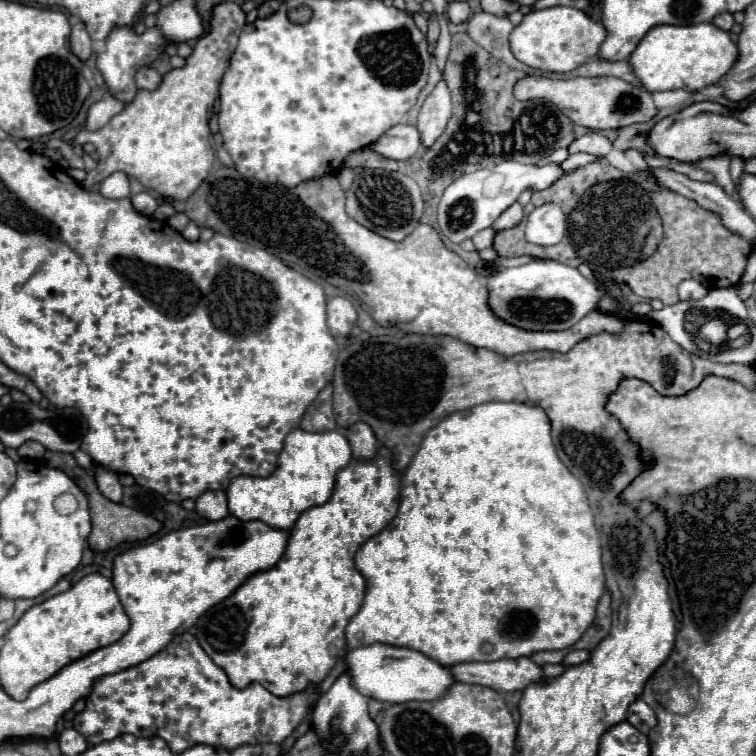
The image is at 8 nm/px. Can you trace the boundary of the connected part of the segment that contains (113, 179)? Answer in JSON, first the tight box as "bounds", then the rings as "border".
{"bounds":[99,173,129,199],"border":[[[113,173],[107,179],[101,181],[101,189],[99,189],[105,197],[109,199],[121,199],[129,195],[129,179],[125,173]]]}

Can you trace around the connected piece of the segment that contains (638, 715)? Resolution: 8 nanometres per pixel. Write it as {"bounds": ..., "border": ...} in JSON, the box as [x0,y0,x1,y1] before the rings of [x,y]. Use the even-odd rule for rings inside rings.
{"bounds":[627,699,657,733],"border":[[[637,699],[629,705],[629,717],[627,721],[633,725],[633,727],[639,727],[639,731],[643,733],[649,733],[655,725],[657,725],[657,717],[655,717],[655,711],[643,703],[643,699]]]}

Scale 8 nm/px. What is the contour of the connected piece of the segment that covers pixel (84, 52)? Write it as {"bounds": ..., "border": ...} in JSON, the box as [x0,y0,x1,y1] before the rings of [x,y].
{"bounds":[71,21,91,61],"border":[[[77,21],[73,25],[73,31],[71,31],[71,49],[73,53],[81,59],[81,61],[87,61],[89,55],[91,55],[91,37],[85,29],[85,25],[81,21]]]}

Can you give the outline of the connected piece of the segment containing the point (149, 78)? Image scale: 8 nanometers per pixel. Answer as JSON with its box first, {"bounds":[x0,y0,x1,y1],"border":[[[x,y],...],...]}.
{"bounds":[135,67,161,91],"border":[[[143,67],[143,69],[137,71],[135,81],[137,81],[137,89],[153,91],[153,89],[159,87],[159,83],[161,83],[161,75],[159,75],[155,69],[151,69],[151,67]]]}

